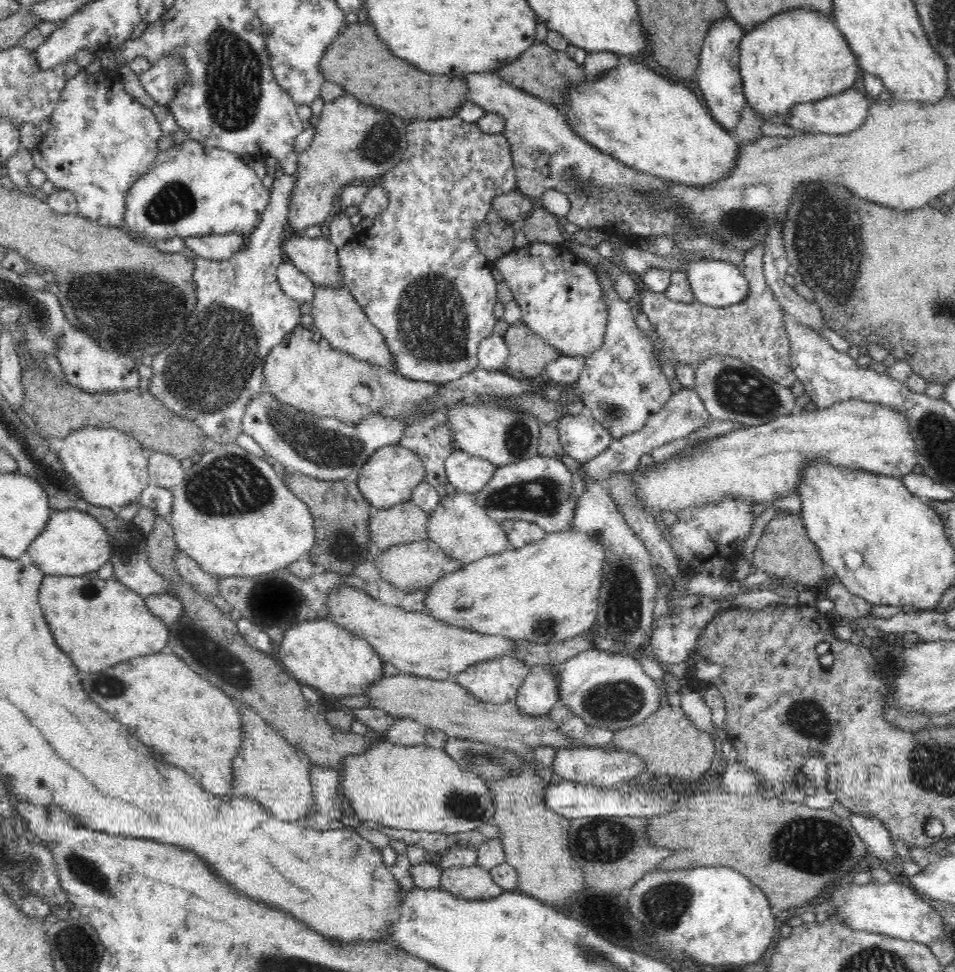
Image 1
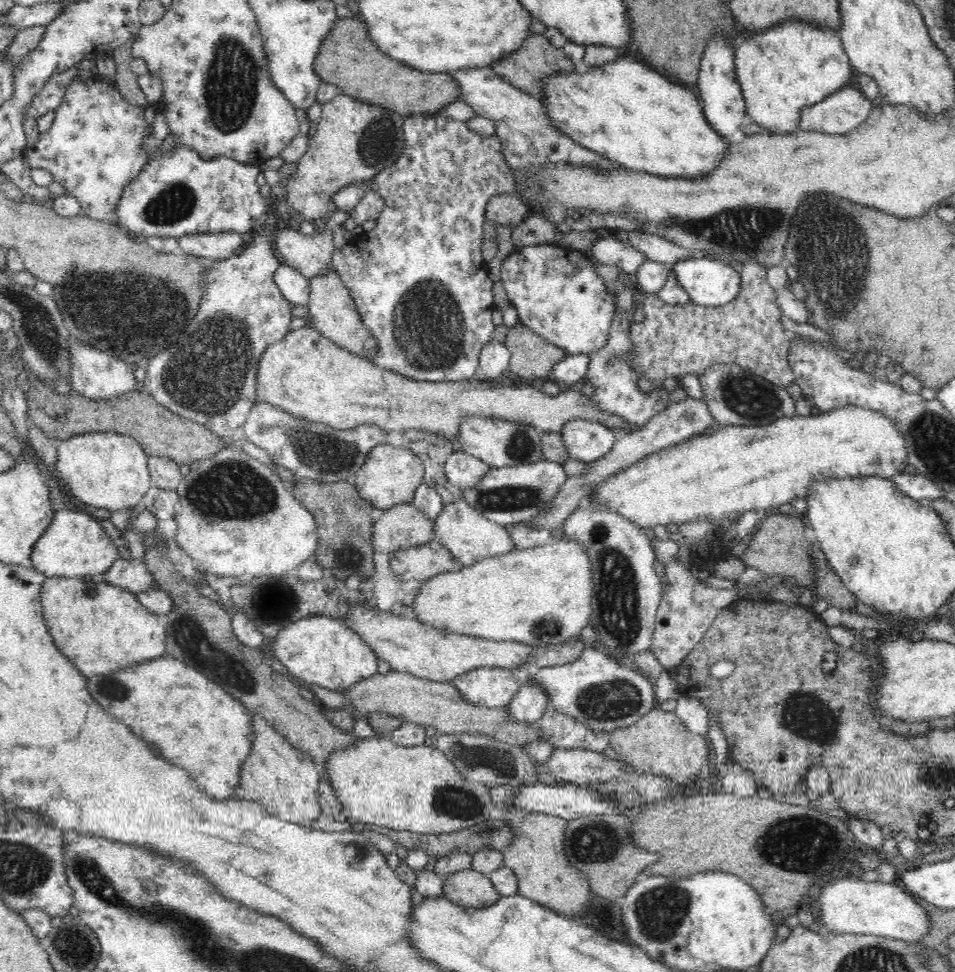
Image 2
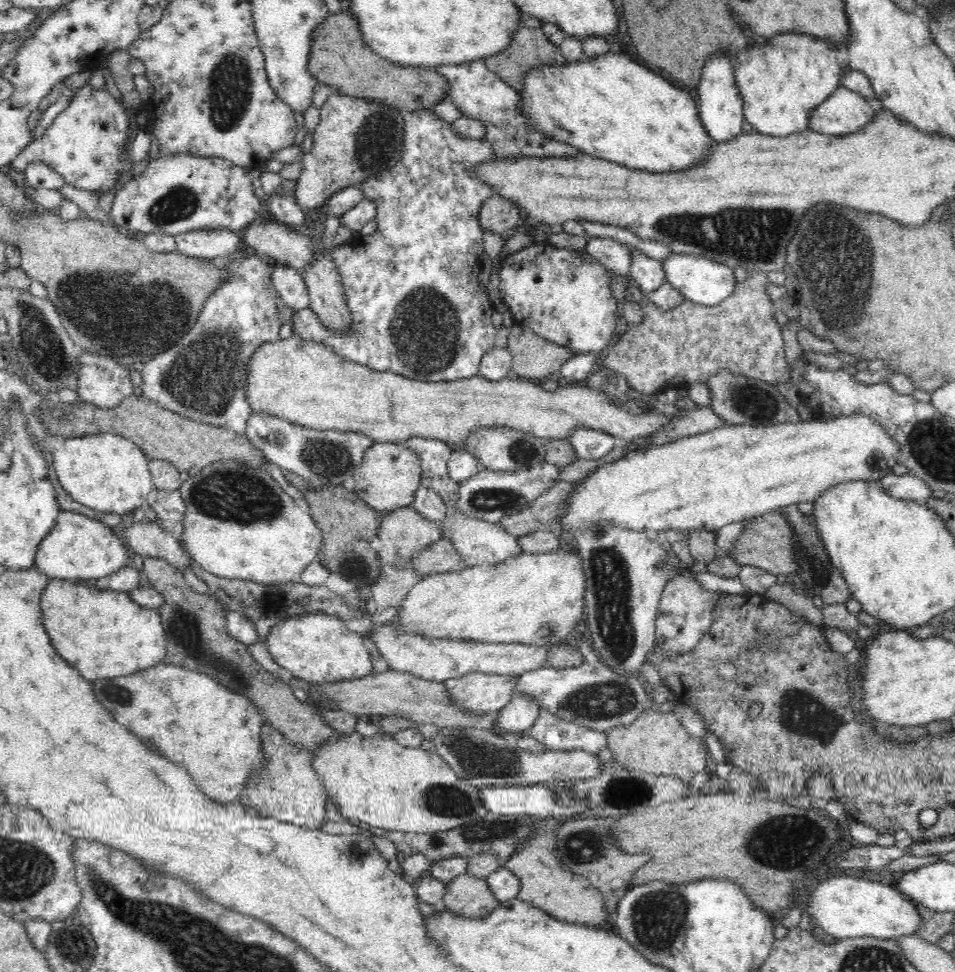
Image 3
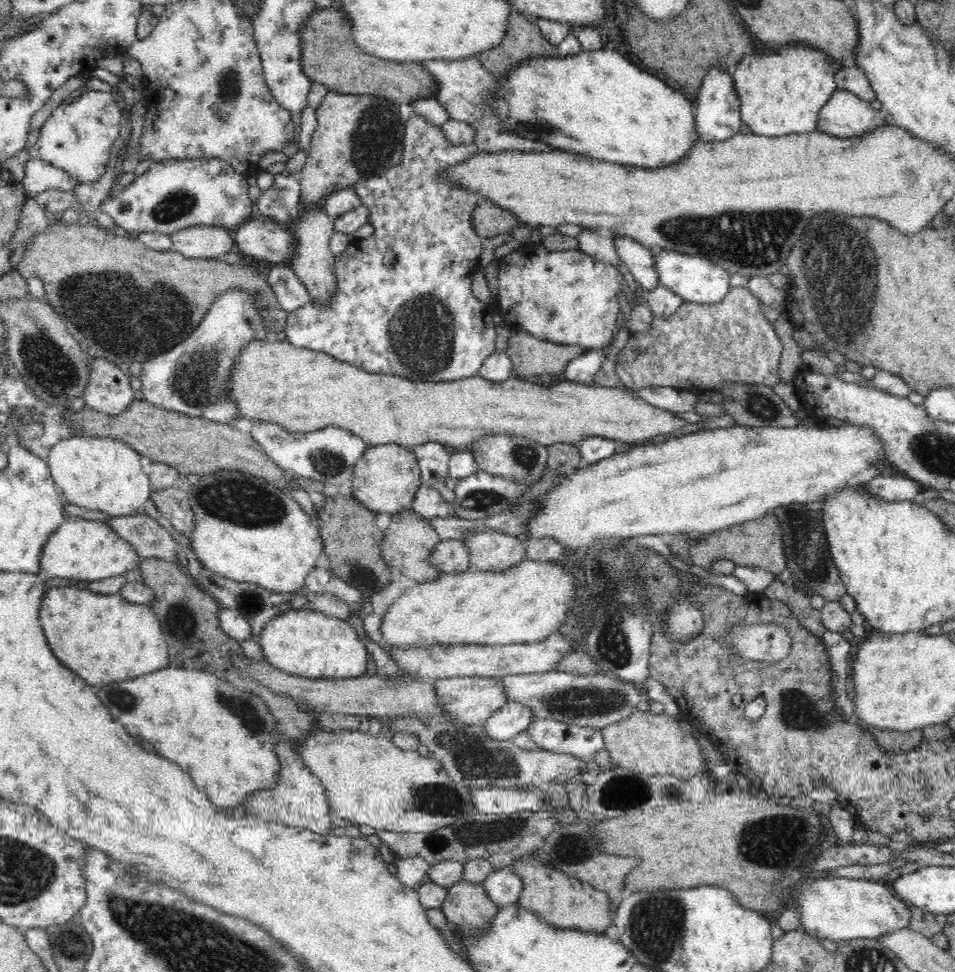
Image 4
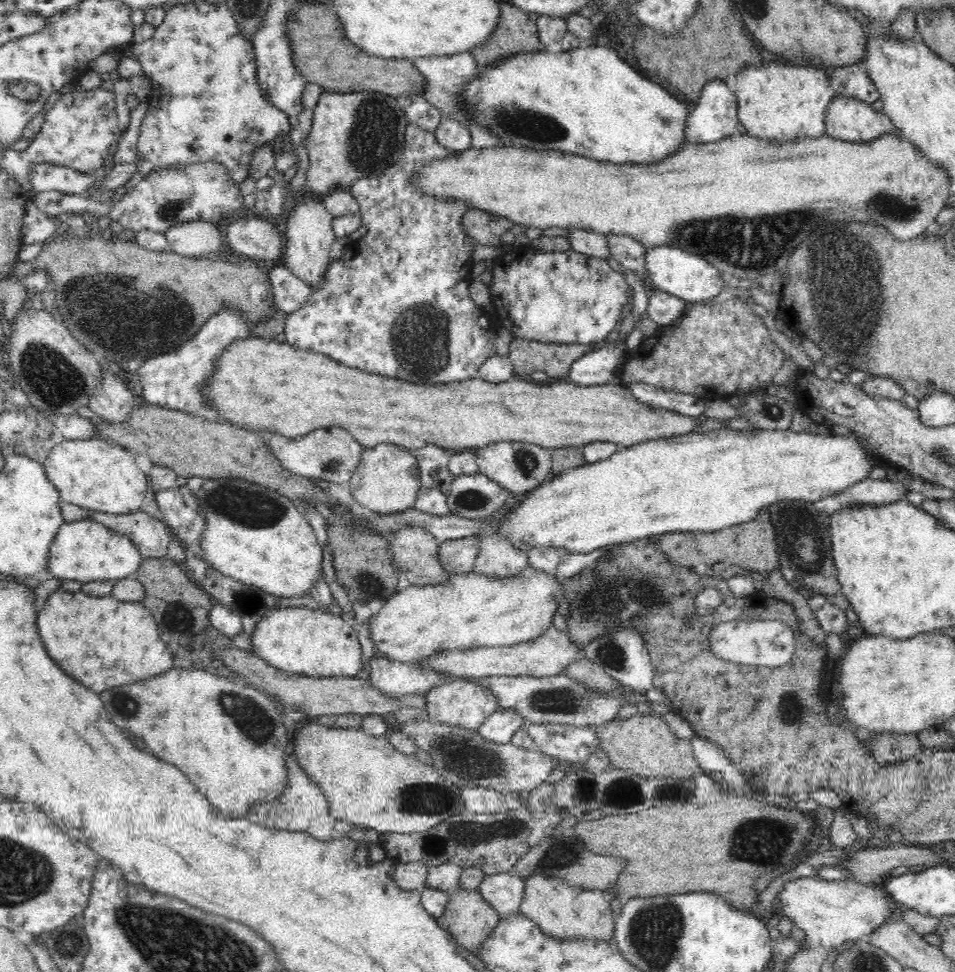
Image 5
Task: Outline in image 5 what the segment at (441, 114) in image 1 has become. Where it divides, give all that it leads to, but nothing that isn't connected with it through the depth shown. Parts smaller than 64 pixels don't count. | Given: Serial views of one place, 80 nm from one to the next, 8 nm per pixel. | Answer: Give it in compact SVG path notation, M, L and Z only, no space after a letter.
M310 4L306 10L296 10L294 22L286 25L293 40L296 69L309 83L319 84L328 93L378 92L394 98L424 93L426 77L416 65L408 60L384 60L365 54L348 39L338 11L332 6Z

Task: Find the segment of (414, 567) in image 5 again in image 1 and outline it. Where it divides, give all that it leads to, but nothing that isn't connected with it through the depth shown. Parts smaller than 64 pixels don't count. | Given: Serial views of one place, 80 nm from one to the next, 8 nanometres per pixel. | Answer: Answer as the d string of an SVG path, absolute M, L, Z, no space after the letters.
M411 500L390 508L377 509L368 520L369 540L382 550L398 543L426 539L426 522L426 511Z

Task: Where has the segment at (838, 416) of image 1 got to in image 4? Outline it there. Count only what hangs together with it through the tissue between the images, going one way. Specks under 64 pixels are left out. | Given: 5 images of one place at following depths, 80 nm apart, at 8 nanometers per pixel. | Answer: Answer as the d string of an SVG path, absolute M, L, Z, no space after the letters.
M830 422L825 425L815 424L815 426L764 426L750 427L734 425L728 428L721 427L708 431L701 431L696 434L681 435L680 437L668 437L668 440L663 442L645 443L636 446L624 453L614 454L611 458L602 460L601 462L589 464L586 467L581 466L573 473L563 477L558 484L552 487L545 494L537 498L540 503L540 508L536 510L536 516L531 521L531 528L526 537L554 537L556 541L562 543L564 547L576 548L582 551L590 543L596 539L604 537L639 537L642 535L662 535L668 533L675 534L692 534L692 535L708 535L712 532L720 532L727 527L740 525L749 520L755 520L767 516L774 509L782 506L788 506L794 503L801 505L809 502L823 502L826 497L834 494L836 491L844 487L853 487L870 482L872 478L876 478L880 474L881 466L891 466L889 463L889 455L887 454L888 446L880 438L870 426L860 426L858 423L850 422Z

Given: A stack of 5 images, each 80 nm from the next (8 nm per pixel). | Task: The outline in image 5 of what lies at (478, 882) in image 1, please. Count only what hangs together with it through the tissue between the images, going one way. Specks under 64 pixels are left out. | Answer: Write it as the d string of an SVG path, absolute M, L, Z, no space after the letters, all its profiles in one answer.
M457 888L450 893L440 921L462 948L477 956L499 921L499 913L482 897L481 891Z

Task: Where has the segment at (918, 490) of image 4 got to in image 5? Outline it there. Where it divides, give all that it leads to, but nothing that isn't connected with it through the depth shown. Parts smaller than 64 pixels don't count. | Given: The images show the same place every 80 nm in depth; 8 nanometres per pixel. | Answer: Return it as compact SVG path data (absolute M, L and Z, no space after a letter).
M867 478L848 486L844 492L813 502L814 508L825 512L828 516L840 510L844 505L852 503L892 503L906 497L908 488L902 482L890 480L872 480Z

